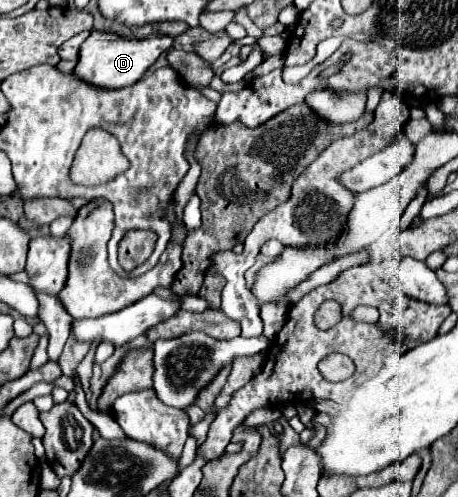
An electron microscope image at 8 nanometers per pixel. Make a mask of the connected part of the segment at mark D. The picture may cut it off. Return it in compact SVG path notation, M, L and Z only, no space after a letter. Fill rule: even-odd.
M91 30L89 38L81 46L75 74L99 88L125 88L135 84L145 74L145 70L153 66L159 54L163 54L173 46L173 38L157 34L157 36L147 36L143 40L137 40L137 38L123 40L115 32L105 32L105 38L101 38L101 44L105 44L107 48L99 48L99 30Z

